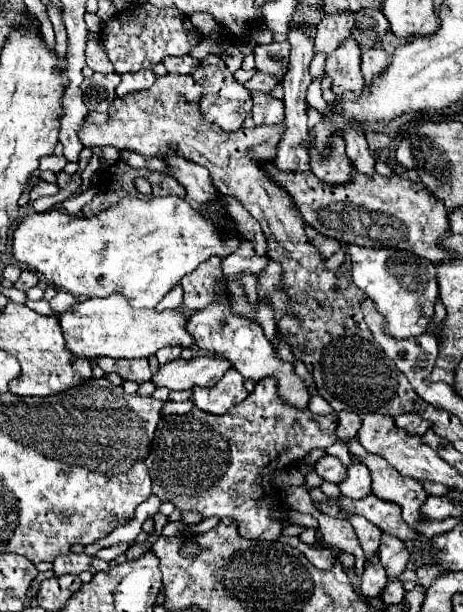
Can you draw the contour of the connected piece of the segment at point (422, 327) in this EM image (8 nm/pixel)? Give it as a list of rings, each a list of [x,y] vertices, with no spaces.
[[[348,244],[346,252],[352,262],[352,280],[370,296],[376,310],[388,320],[386,332],[398,338],[424,334],[430,318],[434,316],[434,302],[438,298],[436,266],[412,252],[394,248],[366,248]]]

